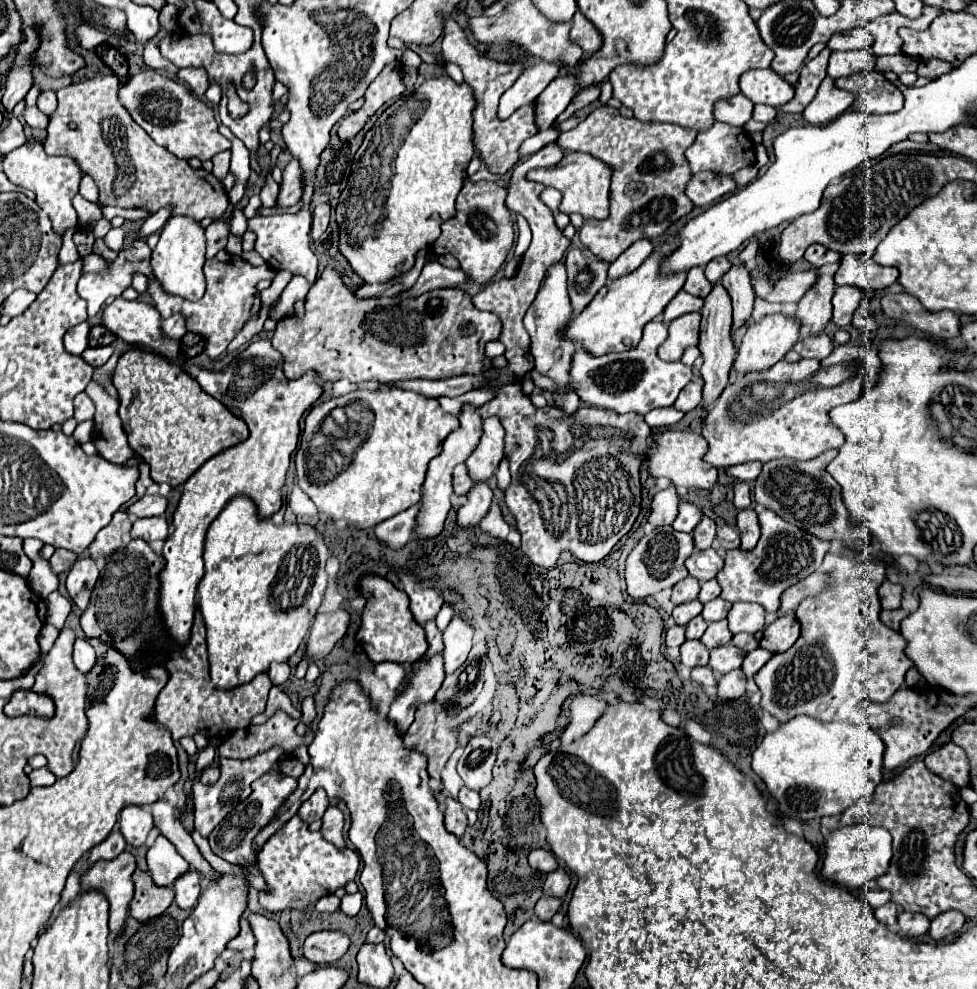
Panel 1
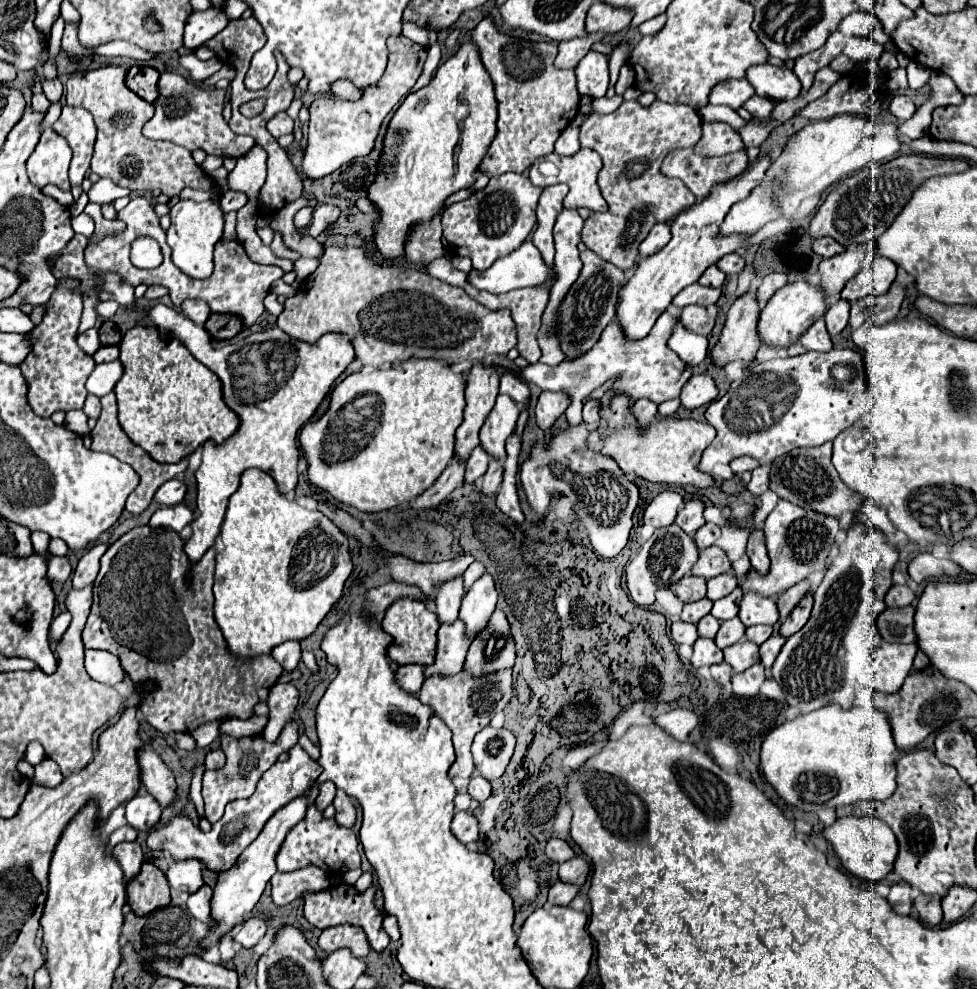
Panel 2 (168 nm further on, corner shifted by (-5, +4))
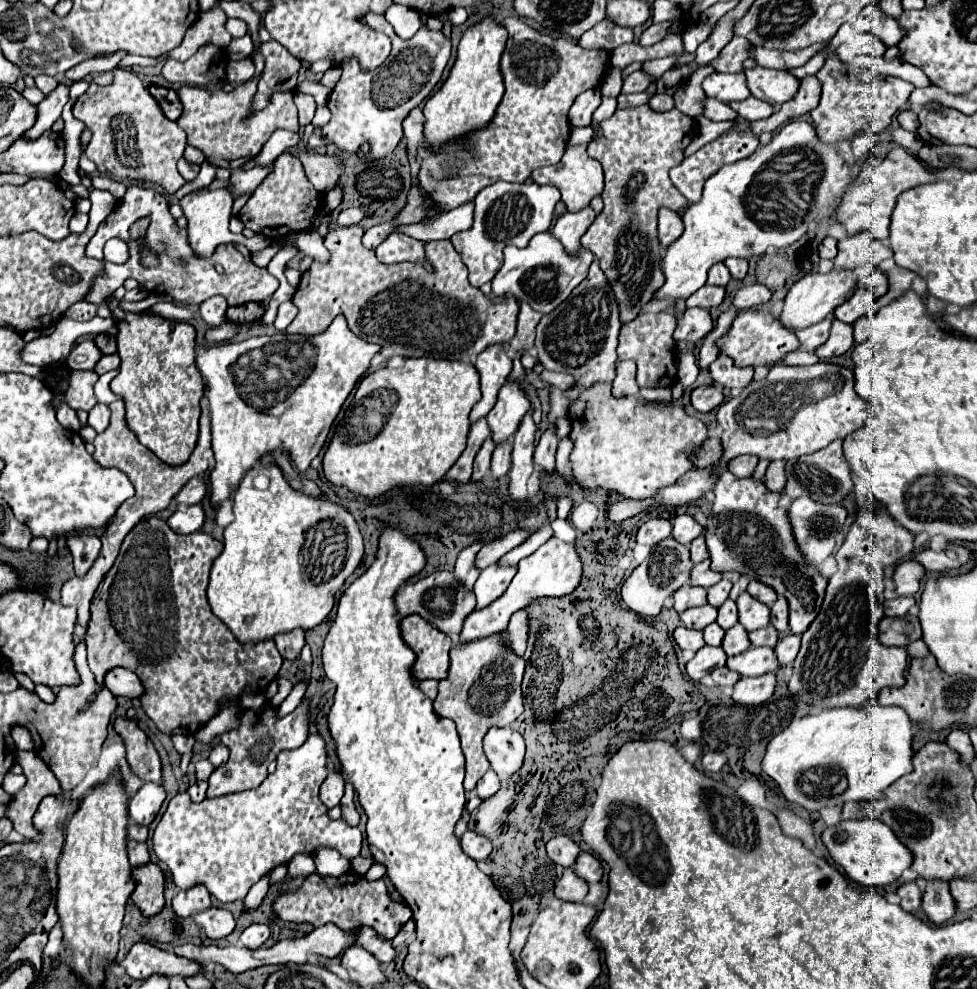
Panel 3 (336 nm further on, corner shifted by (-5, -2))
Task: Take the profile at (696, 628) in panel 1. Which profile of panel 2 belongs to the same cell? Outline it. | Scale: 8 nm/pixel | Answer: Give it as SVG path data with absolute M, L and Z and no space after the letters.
M712 614L704 616L704 618L698 622L698 632L700 632L702 638L714 638L716 632L718 632L718 628L720 628L720 622L718 622Z

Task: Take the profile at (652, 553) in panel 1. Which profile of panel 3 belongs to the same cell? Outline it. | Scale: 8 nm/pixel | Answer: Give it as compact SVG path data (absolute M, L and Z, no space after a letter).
M668 536L666 540L658 542L650 556L638 566L634 568L634 572L630 574L630 578L622 584L622 600L624 604L640 614L640 616L656 616L662 610L662 602L674 594L674 590L678 590L680 586L690 582L690 570L692 570L692 560L690 560L690 550L688 546L676 542L672 536Z

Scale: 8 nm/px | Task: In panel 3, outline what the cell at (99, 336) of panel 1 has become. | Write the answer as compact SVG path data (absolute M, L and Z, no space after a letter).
M98 334L94 342L96 342L96 346L100 348L102 354L112 354L112 352L116 352L116 338L114 338L112 334Z

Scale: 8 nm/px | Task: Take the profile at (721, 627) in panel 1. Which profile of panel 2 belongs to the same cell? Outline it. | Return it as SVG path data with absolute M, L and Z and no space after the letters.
M732 618L732 620L722 622L722 626L720 626L714 642L718 644L718 648L724 650L724 648L740 642L744 638L744 632L746 632L746 626L740 622L740 618Z

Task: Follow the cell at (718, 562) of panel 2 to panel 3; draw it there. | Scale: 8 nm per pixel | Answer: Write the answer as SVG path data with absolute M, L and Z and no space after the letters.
M704 560L700 564L696 564L692 568L692 576L690 576L690 584L692 586L702 586L702 588L710 588L712 584L720 582L722 574L710 568L710 560Z

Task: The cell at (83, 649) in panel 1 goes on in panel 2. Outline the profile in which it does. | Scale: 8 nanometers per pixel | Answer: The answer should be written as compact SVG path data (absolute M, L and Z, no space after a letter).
M86 650L86 670L88 670L90 678L94 678L96 682L102 682L102 684L108 684L108 686L116 686L126 676L118 656L110 654L110 652Z

